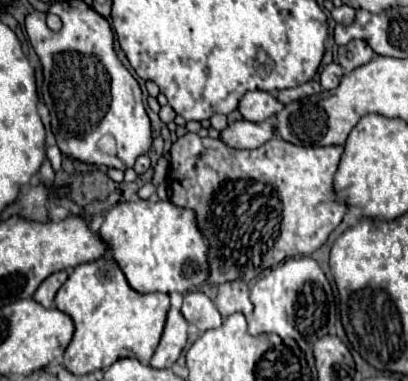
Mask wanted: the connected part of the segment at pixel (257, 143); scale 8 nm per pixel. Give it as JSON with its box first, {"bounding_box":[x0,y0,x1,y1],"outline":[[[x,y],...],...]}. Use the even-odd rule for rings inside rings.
{"bounding_box":[221,121,275,149],"outline":[[[237,121],[221,131],[221,139],[237,149],[257,149],[275,135],[275,129],[269,121]]]}

